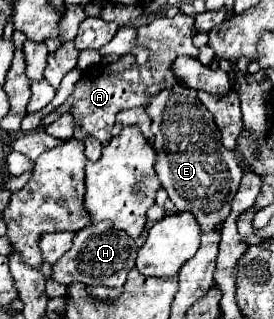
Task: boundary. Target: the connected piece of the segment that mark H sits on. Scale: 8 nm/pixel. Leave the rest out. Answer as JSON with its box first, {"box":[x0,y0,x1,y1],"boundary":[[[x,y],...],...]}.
{"box":[51,221,137,289],"boundary":[[[109,221],[91,223],[75,233],[73,247],[61,261],[57,261],[51,277],[63,285],[85,283],[85,285],[105,285],[111,289],[121,289],[127,279],[127,273],[135,267],[135,257],[137,257],[137,247],[127,243],[129,237],[123,231],[115,233]]]}

